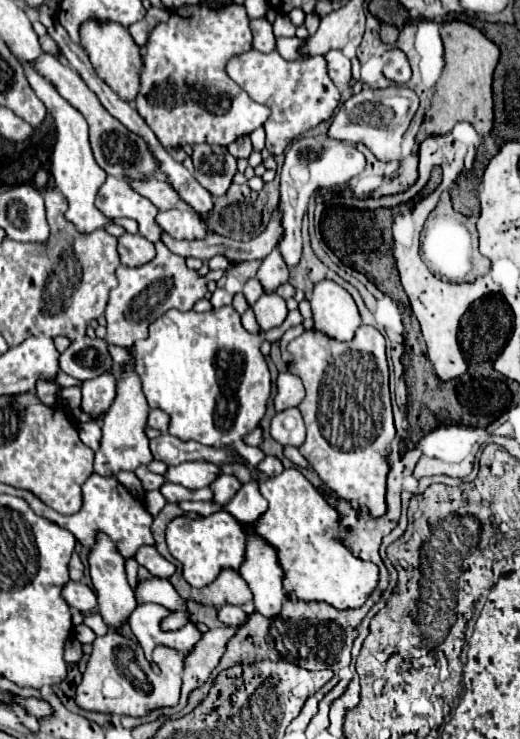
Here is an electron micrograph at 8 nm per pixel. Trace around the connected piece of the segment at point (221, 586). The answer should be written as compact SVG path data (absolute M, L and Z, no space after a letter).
M176 564L176 572L168 578L170 584L178 590L180 598L184 602L194 600L198 604L204 606L214 606L214 608L222 608L226 604L234 604L234 606L242 606L246 602L252 600L250 588L246 586L244 578L234 572L234 570L224 570L210 586L204 588L194 588L190 586L180 572L180 564Z

